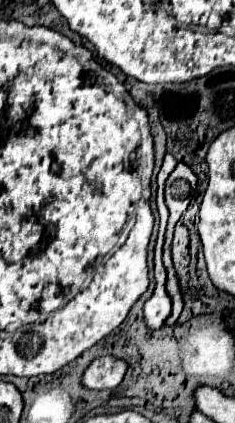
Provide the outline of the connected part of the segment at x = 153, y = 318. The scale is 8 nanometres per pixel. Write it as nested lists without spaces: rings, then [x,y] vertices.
[[[156,270],[156,288],[152,298],[144,304],[144,320],[150,328],[160,328],[172,312],[172,300],[166,292],[166,272]]]

